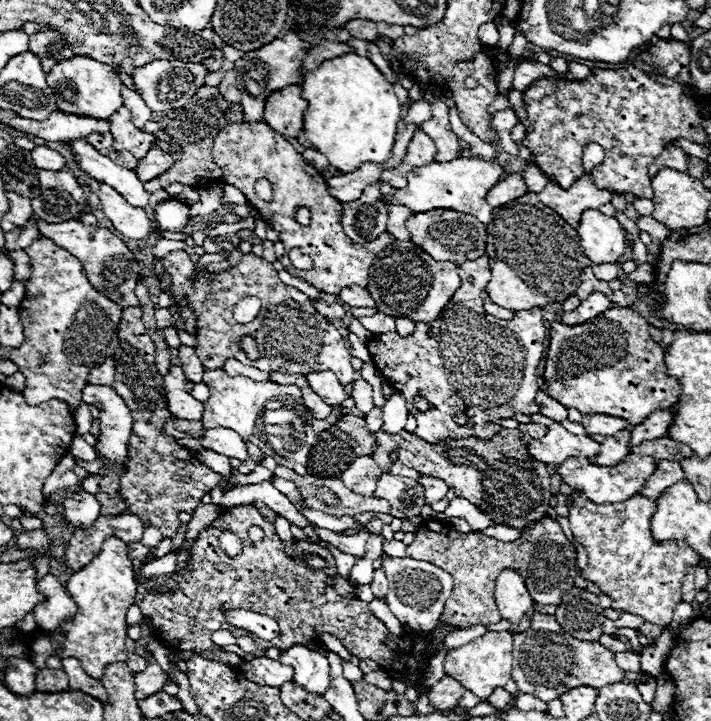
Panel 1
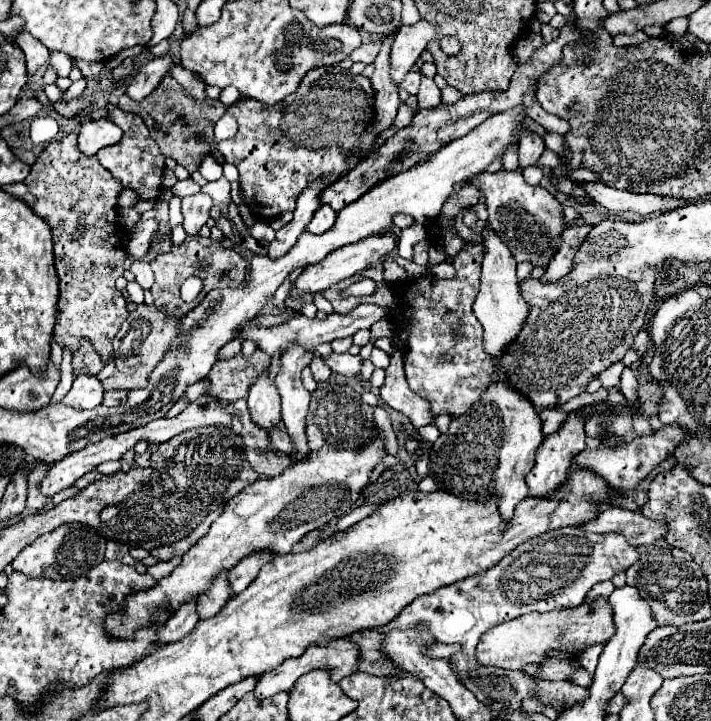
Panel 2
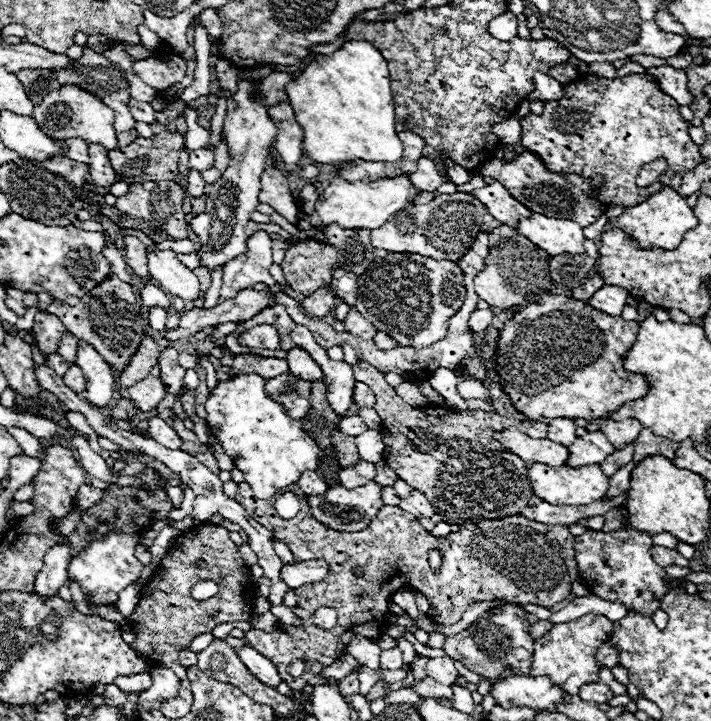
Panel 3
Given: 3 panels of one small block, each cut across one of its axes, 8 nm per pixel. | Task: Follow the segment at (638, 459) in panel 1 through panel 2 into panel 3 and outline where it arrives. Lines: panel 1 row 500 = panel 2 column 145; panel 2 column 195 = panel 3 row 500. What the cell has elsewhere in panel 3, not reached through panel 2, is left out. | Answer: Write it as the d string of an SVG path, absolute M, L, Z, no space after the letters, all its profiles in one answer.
M532 464L528 468L528 476L536 496L554 506L586 506L594 500L600 500L608 492L608 476L602 472L600 466L584 466L584 468L570 468L560 466L552 468L548 464Z

